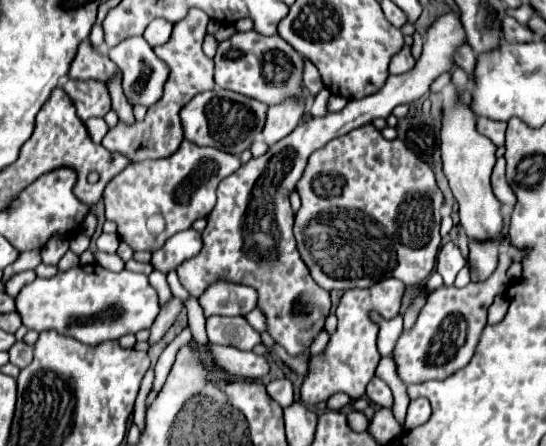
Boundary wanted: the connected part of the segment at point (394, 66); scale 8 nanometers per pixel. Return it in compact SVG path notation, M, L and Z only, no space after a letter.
M404 46L404 48L392 58L392 62L390 62L390 74L404 74L404 72L412 70L414 64L416 64L416 62L414 62L414 58L412 58L412 54L410 54L410 48Z

